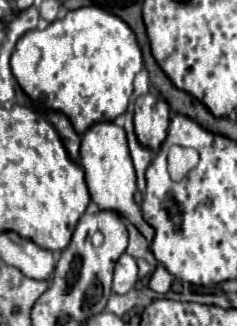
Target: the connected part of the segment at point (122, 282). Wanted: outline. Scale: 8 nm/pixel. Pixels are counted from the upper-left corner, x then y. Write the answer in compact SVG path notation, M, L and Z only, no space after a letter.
M123 253L119 261L115 263L115 275L113 275L113 291L123 295L137 283L137 263L129 253Z

